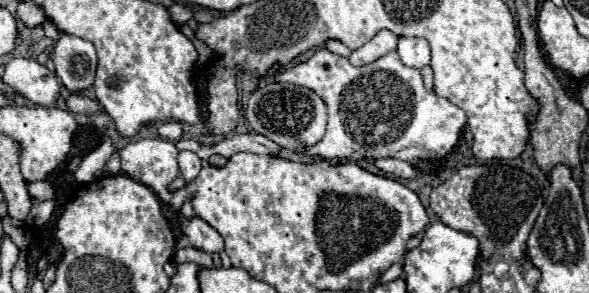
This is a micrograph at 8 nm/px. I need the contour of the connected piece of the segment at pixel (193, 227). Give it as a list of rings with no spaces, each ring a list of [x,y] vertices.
[[[180,216],[180,224],[182,224],[182,230],[194,248],[204,250],[204,252],[222,252],[224,250],[222,236],[202,218],[194,216],[194,218],[186,220]]]

